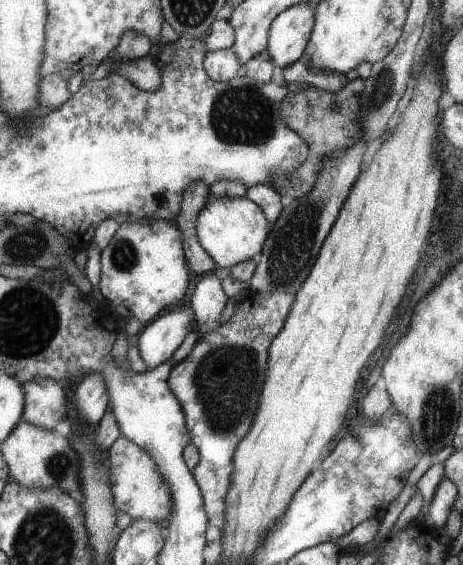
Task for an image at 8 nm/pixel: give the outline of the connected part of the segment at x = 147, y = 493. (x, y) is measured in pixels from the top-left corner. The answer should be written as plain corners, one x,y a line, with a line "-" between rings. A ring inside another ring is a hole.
123,435
108,451
108,460
112,469
110,484
116,508
128,513
133,520
143,518
166,523
172,513
172,491
160,472
159,463
151,457
149,452

